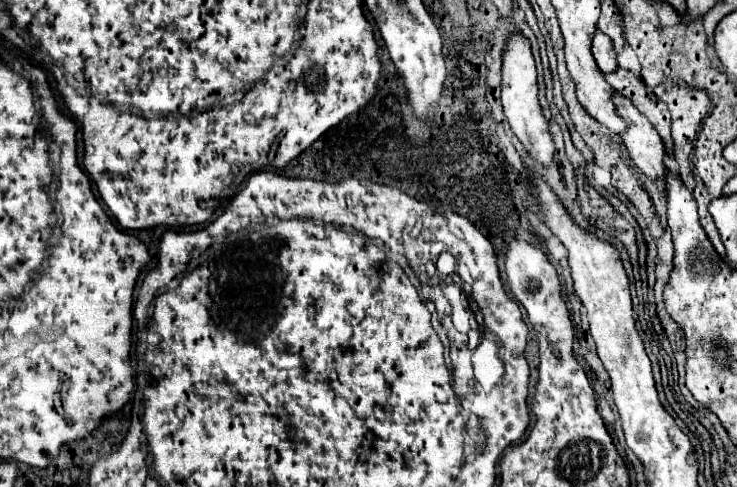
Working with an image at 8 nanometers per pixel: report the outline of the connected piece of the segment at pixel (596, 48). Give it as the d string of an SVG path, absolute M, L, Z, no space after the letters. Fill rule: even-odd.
M596 32L596 34L594 34L592 52L594 52L594 58L596 58L596 62L598 62L598 68L600 68L604 74L616 72L616 68L618 68L616 52L614 52L614 48L612 48L612 40L610 40L606 34L602 34L602 32Z

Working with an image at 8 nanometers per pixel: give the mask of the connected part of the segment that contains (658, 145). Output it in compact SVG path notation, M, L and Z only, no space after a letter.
M616 92L616 110L620 110L620 116L626 122L622 140L626 144L626 150L630 154L632 162L648 178L654 178L654 180L664 178L664 172L666 172L664 144L662 144L662 138L658 136L656 128L620 92Z

